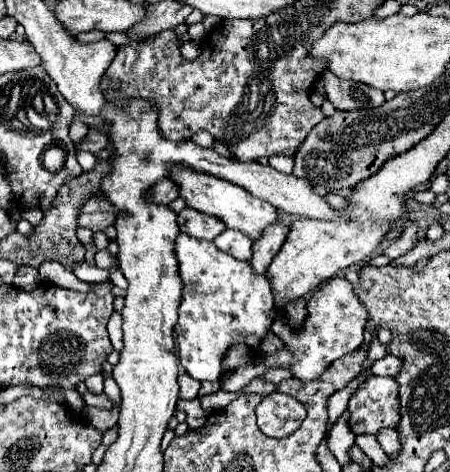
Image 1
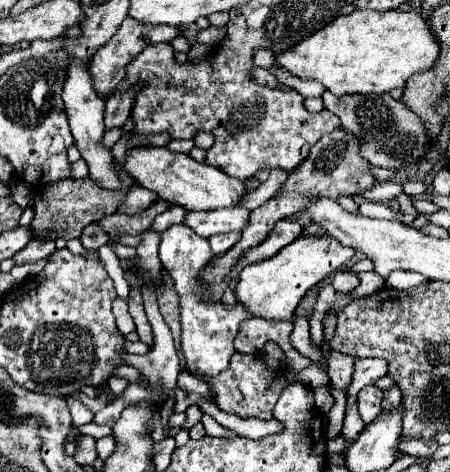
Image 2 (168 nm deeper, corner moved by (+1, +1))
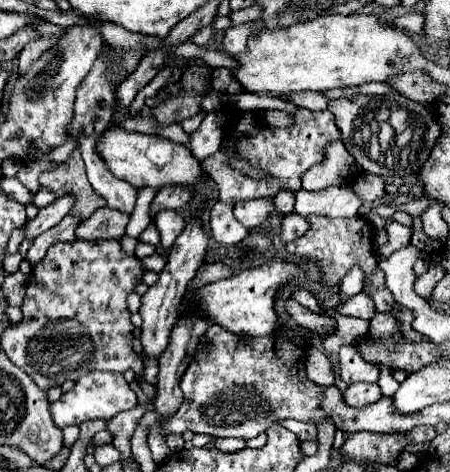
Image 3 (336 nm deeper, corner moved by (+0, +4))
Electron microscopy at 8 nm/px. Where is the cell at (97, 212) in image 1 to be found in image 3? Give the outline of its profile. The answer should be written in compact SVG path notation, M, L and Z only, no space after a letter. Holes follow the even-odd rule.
M184 187L160 189L154 197L154 201L150 203L150 217L154 219L156 213L162 211L162 209L180 209L180 207L184 207L192 199L192 195L194 195L194 191L184 189Z

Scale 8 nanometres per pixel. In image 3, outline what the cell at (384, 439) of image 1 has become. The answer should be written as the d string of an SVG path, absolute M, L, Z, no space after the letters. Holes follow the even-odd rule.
M382 367L382 375L378 379L378 385L380 385L380 389L382 389L382 393L386 397L394 397L394 393L398 391L398 383L394 381L392 371L390 369L384 369L384 367Z

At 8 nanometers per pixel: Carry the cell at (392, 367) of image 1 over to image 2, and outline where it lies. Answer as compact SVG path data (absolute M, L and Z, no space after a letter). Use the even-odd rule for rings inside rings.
M359 358L359 360L355 360L353 382L349 386L349 394L357 396L357 392L361 388L375 384L385 374L387 374L387 362L381 358Z

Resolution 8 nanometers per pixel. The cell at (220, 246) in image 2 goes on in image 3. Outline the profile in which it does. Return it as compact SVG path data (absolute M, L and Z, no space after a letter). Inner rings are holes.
M218 201L210 211L210 229L212 237L220 245L234 245L248 235L248 229L234 221L232 217L232 203Z

